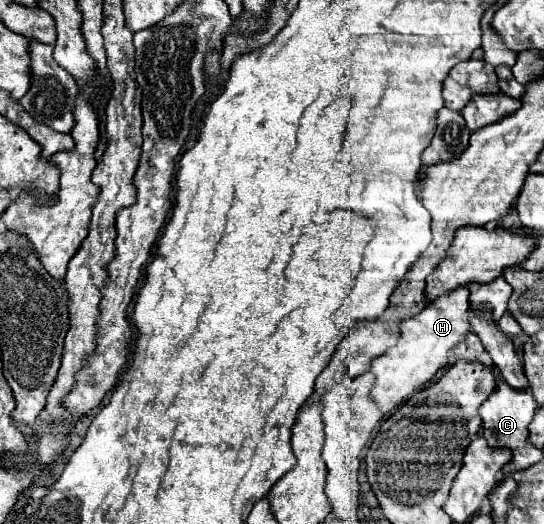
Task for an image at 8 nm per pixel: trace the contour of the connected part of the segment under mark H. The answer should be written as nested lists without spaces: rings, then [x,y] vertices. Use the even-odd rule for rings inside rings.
[[[458,288],[430,302],[422,312],[412,318],[406,318],[398,324],[400,338],[396,346],[388,348],[382,356],[372,360],[370,372],[376,376],[374,388],[370,390],[370,398],[378,404],[378,408],[388,416],[392,410],[408,402],[414,392],[418,392],[424,384],[428,384],[438,370],[448,366],[448,352],[464,340],[470,324],[470,302],[468,290]]]

